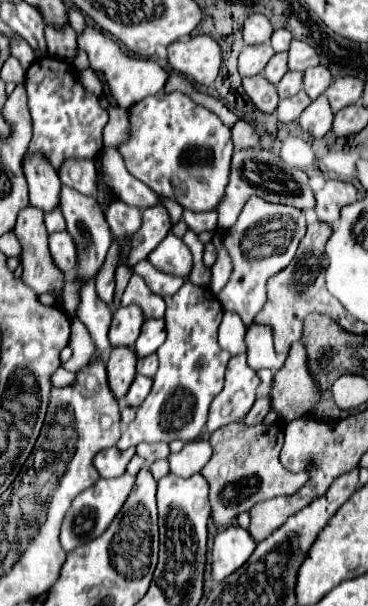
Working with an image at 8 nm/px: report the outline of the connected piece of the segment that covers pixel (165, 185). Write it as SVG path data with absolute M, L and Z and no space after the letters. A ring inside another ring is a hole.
M160 91L130 107L130 123L130 139L118 151L122 153L126 167L134 177L152 187L160 197L170 197L190 211L210 211L216 207L216 203L220 203L224 187L228 185L232 139L230 129L212 111L196 105L184 93Z

